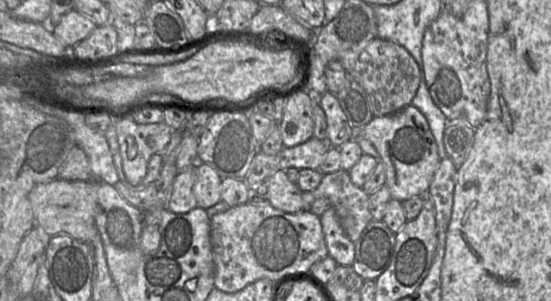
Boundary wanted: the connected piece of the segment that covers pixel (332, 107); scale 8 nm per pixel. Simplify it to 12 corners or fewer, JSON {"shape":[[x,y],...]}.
{"shape":[[326,91],[319,105],[334,147],[350,141],[350,126],[336,96]]}

